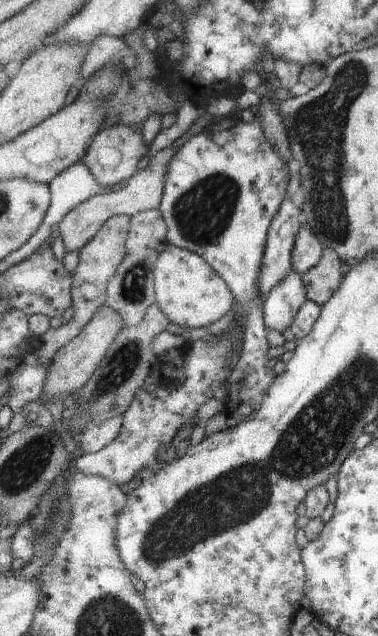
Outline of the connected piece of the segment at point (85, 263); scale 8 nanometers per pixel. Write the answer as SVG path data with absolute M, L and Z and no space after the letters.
M120 216L110 218L104 227L90 240L90 243L78 253L79 262L73 273L73 317L64 326L57 329L49 329L41 337L42 346L38 349L38 355L43 362L52 363L56 351L68 345L84 331L97 311L107 305L107 287L109 281L114 279L118 268L122 265L127 254L127 239L131 232L131 217Z

